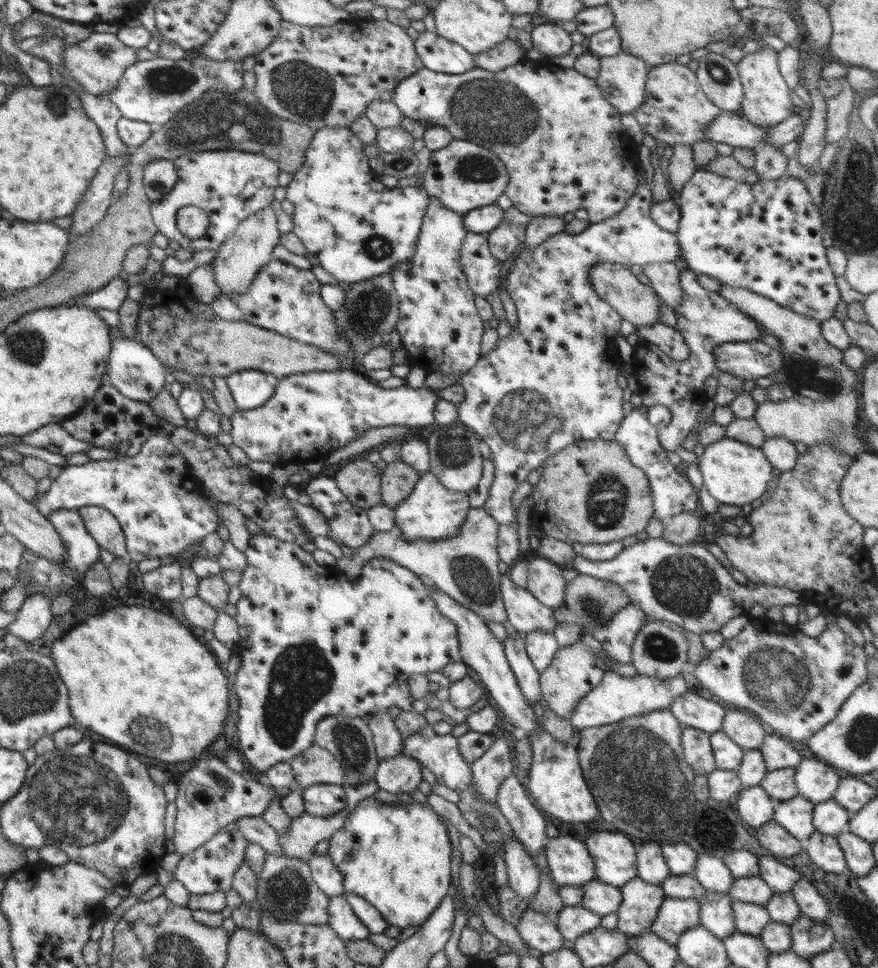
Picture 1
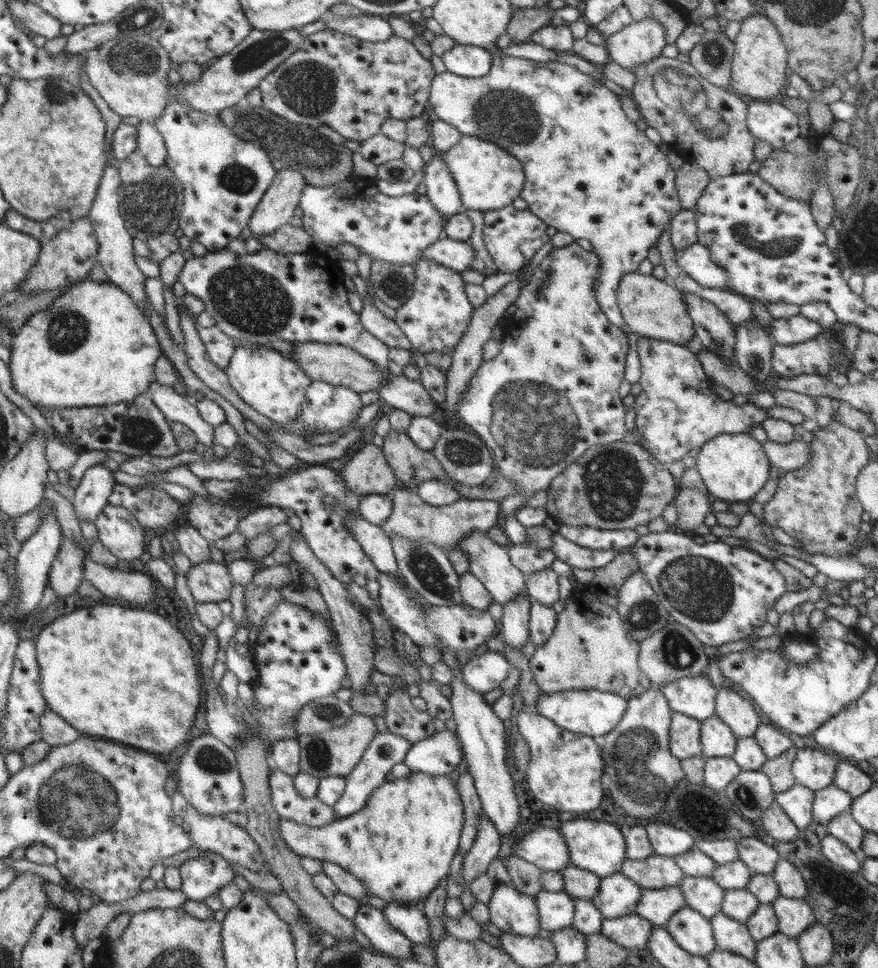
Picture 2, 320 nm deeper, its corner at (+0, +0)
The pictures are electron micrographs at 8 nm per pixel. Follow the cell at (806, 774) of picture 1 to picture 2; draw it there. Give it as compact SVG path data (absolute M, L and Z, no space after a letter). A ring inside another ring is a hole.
M801 748L797 749L791 771L798 783L815 791L833 784L837 763L825 750Z

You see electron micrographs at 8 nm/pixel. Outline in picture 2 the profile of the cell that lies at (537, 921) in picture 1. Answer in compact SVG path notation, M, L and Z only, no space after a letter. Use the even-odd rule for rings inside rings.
M495 884L487 904L491 922L504 933L536 936L541 926L535 898L518 892L508 884Z

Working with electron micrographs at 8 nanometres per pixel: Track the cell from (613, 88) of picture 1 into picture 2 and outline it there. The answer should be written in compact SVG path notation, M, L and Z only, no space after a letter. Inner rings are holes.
M652 17L632 21L622 30L606 38L605 49L610 58L622 68L631 70L654 60L667 45L665 28Z

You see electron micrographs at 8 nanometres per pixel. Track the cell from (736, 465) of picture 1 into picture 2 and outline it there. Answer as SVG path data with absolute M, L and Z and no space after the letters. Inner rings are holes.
M748 433L719 434L700 447L695 459L696 471L704 481L711 498L728 503L752 500L770 476L771 462L766 456L763 444Z

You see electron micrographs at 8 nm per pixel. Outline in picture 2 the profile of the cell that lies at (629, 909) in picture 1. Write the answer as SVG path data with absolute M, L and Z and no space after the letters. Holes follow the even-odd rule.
M621 873L604 877L600 892L591 898L604 919L623 917L635 912L635 904L642 896L642 888Z

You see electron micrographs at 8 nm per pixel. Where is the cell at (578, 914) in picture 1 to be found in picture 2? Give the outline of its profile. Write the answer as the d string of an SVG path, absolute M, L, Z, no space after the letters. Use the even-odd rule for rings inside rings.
M542 890L536 894L535 903L539 912L539 923L544 930L552 932L571 926L575 902L570 895Z

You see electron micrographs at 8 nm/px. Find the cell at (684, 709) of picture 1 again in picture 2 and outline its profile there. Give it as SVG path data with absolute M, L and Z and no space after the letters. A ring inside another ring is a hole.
M685 676L661 685L660 690L674 712L702 722L715 716L717 688L703 676Z

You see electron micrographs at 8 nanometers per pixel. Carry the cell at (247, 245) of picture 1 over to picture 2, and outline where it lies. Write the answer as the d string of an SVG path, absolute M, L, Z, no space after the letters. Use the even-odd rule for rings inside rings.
M292 167L278 169L250 217L251 237L261 240L262 235L274 233L288 224L299 207L300 197L307 182L302 173Z

